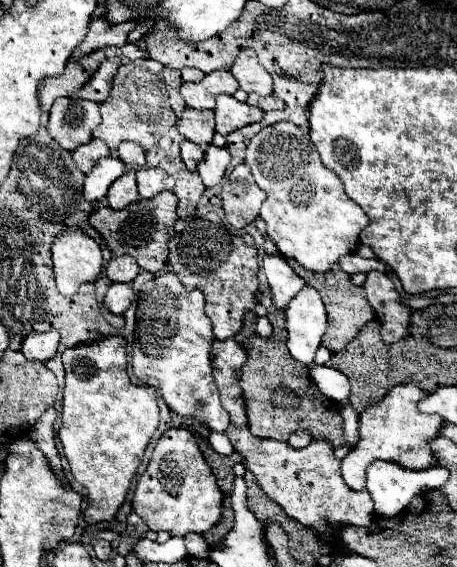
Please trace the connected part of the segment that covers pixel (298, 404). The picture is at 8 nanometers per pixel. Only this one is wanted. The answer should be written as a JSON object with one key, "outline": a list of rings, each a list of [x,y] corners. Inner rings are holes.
{"outline":[[[262,289],[258,301],[268,309],[268,319],[274,327],[272,335],[264,341],[254,337],[248,341],[248,361],[242,367],[242,391],[248,413],[248,427],[256,437],[288,441],[296,431],[308,431],[312,439],[324,439],[334,449],[344,447],[344,419],[338,403],[326,399],[308,375],[308,369],[296,361],[286,349],[284,311],[272,305],[272,295]]]}

